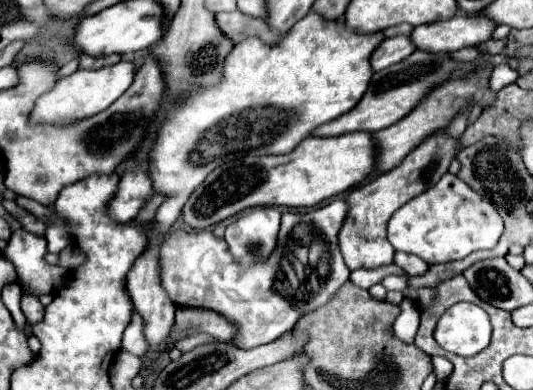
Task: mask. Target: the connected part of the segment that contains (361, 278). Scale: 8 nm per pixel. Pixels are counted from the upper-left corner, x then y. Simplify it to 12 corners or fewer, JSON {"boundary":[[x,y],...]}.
{"boundary":[[392,263],[352,271],[349,280],[369,289],[390,274],[405,272]]}

